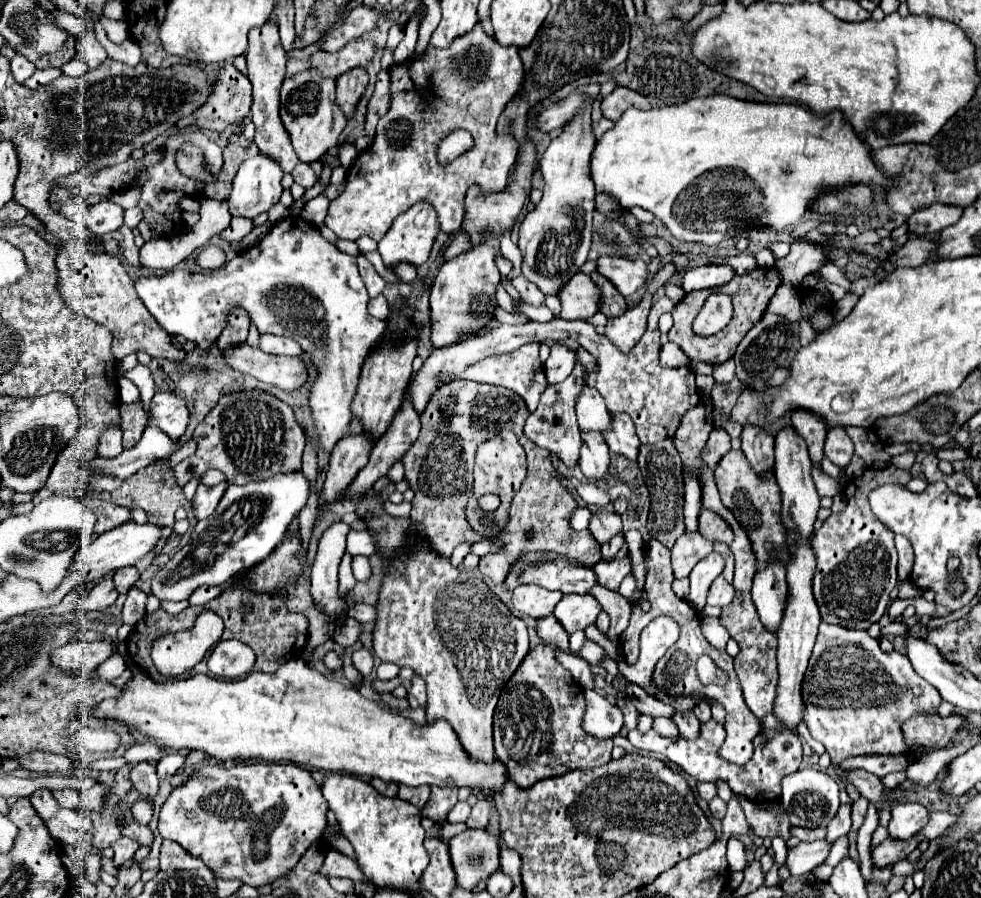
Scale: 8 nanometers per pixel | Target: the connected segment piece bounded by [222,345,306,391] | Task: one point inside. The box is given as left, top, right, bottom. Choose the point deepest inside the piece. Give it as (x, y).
(288, 373)

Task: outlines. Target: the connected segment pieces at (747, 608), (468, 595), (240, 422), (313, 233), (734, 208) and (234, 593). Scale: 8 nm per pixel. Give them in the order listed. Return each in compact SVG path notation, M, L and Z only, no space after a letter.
M700 463L700 469L696 469L696 471L698 471L700 481L704 483L702 485L702 505L706 509L718 513L720 517L724 517L728 521L728 525L734 529L734 543L730 545L730 549L736 557L736 573L734 573L734 583L732 583L734 589L736 589L736 595L734 595L732 603L722 609L720 621L728 629L730 637L734 637L740 645L740 653L734 659L734 667L736 667L736 673L738 673L738 681L740 681L740 687L742 687L744 701L746 701L748 709L758 719L762 719L764 715L770 715L772 707L774 707L774 697L776 697L776 645L778 645L778 641L776 641L776 633L768 633L768 629L764 629L764 625L760 625L756 607L754 607L752 597L750 597L752 579L754 579L754 573L756 573L756 555L754 555L750 537L744 533L744 529L734 519L730 509L724 507L724 503L720 501L718 489L714 485L712 471L708 471L708 467L702 465L702 463Z
M368 489L368 493L364 493L364 497L358 497L358 507L356 513L360 519L364 519L368 523L368 531L372 533L372 539L376 543L376 553L382 559L382 563L386 565L386 575L384 581L378 589L378 603L376 603L376 623L374 623L374 631L372 631L372 653L380 657L380 661L390 661L396 663L398 667L410 667L414 669L414 673L418 673L424 681L426 681L426 689L428 689L428 703L426 703L426 721L434 723L436 719L446 719L454 731L458 733L460 743L464 745L464 749L468 751L468 755L472 759L480 759L484 763L490 763L496 759L494 755L494 745L492 745L492 715L494 715L494 707L498 703L500 691L506 685L506 681L512 677L512 673L516 673L516 669L520 667L520 661L524 661L526 653L530 651L530 643L528 643L528 629L524 625L522 619L514 617L510 613L510 609L488 589L488 585L478 577L478 573L470 573L462 567L452 567L450 559L442 557L440 553L436 553L432 549L432 545L420 535L422 533L422 525L416 525L410 521L410 517L392 517L384 511L384 499L380 493L372 493L372 489Z
M258 389L224 395L206 415L206 419L198 423L194 437L198 441L194 457L174 467L180 485L196 475L206 473L208 469L222 471L226 481L232 485L246 485L280 473L298 471L302 465L302 449L306 441L292 409L280 399Z
M300 217L284 219L270 229L270 233L260 241L260 247L240 251L232 261L224 263L216 271L190 273L184 269L172 269L170 273L160 277L140 277L134 285L146 309L154 315L158 325L168 335L182 335L204 351L208 351L218 341L234 307L252 309L268 305L272 299L276 299L276 295L288 295L288 311L246 311L248 319L260 333L288 335L296 339L306 353L310 353L310 359L318 369L318 379L310 389L310 407L320 433L320 445L326 447L326 451L332 451L340 437L348 433L348 423L352 421L350 405L358 387L360 365L364 363L372 341L376 341L380 333L384 333L384 321L374 319L366 309L370 297L358 273L356 257L350 257L336 245L328 243L312 223L306 223Z
M715 94L712 97L698 97L690 99L680 105L670 105L670 107L660 107L660 109L628 109L622 113L622 117L614 123L610 131L606 131L598 141L592 151L592 161L590 161L590 177L596 185L596 193L604 193L610 199L618 201L622 211L630 211L632 207L642 207L646 211L652 211L670 231L676 239L690 241L690 243L706 243L706 245L718 245L722 239L732 239L738 235L740 229L746 227L758 227L758 225L770 225L772 229L780 231L788 225L798 223L804 213L808 211L808 203L818 197L822 191L832 189L832 187L842 187L846 183L866 183L866 185L880 185L884 187L886 177L876 169L870 157L870 149L864 141L856 137L852 127L844 121L842 113L834 111L828 117L818 117L806 107L800 105L784 105L784 103L752 103L752 101L740 101L726 94Z
M242 581L236 585L230 585L222 591L222 595L206 605L206 609L214 611L224 621L224 633L222 639L240 639L256 653L256 663L252 671L272 673L276 671L284 661L300 659L304 653L304 645L308 643L308 621L302 613L288 611L286 603L282 603L276 597L270 597L264 593L264 603L260 603L258 593L250 591Z

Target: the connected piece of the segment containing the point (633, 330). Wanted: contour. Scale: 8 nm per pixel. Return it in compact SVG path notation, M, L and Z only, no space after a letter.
M664 267L648 281L648 287L646 287L646 293L642 295L642 301L634 307L630 307L624 315L616 317L616 319L608 319L606 323L606 337L620 349L620 351L630 351L638 341L640 337L644 335L646 331L646 319L648 319L648 313L650 313L650 305L652 305L652 297L654 293L668 281L664 279L670 275L664 275Z

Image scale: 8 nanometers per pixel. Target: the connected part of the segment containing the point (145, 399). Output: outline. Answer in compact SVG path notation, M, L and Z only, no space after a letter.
M138 364L125 373L125 377L131 380L140 390L143 409L148 412L150 401L155 394L155 383L147 366Z

